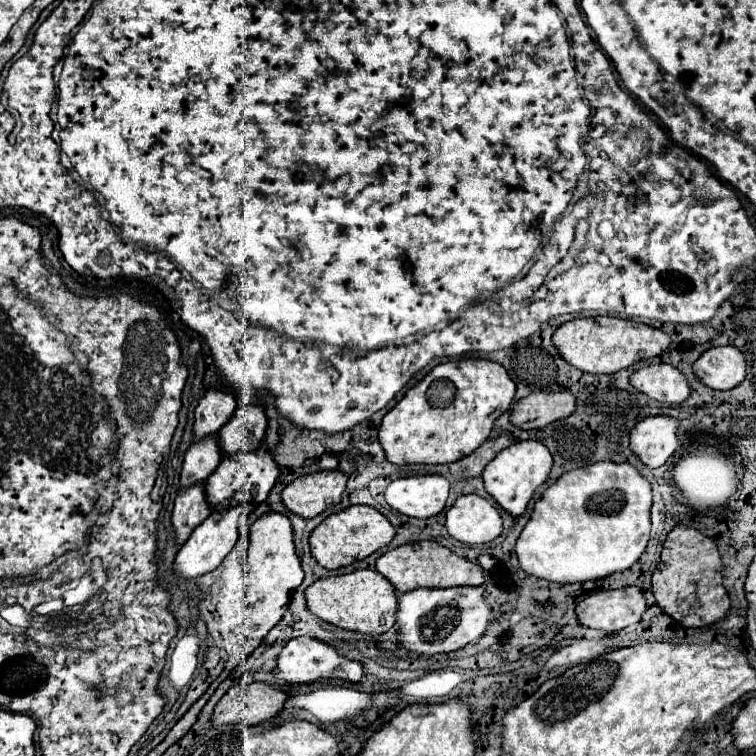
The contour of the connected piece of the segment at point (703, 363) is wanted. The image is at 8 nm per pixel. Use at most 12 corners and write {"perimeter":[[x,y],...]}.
{"perimeter":[[735,346],[703,352],[693,370],[703,384],[731,390],[747,378]]}

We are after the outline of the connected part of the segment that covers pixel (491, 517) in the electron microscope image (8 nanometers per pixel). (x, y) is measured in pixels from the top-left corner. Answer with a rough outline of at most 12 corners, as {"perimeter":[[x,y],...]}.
{"perimeter":[[465,494],[447,510],[449,534],[485,544],[503,530],[497,508]]}

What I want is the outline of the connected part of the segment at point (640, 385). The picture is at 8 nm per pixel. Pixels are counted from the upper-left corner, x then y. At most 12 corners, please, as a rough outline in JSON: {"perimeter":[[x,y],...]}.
{"perimeter":[[671,364],[643,366],[633,386],[663,404],[691,396],[689,380]]}

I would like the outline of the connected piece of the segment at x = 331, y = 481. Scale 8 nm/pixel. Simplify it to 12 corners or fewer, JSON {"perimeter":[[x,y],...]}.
{"perimeter":[[307,474],[287,484],[281,500],[307,520],[341,500],[349,476]]}

